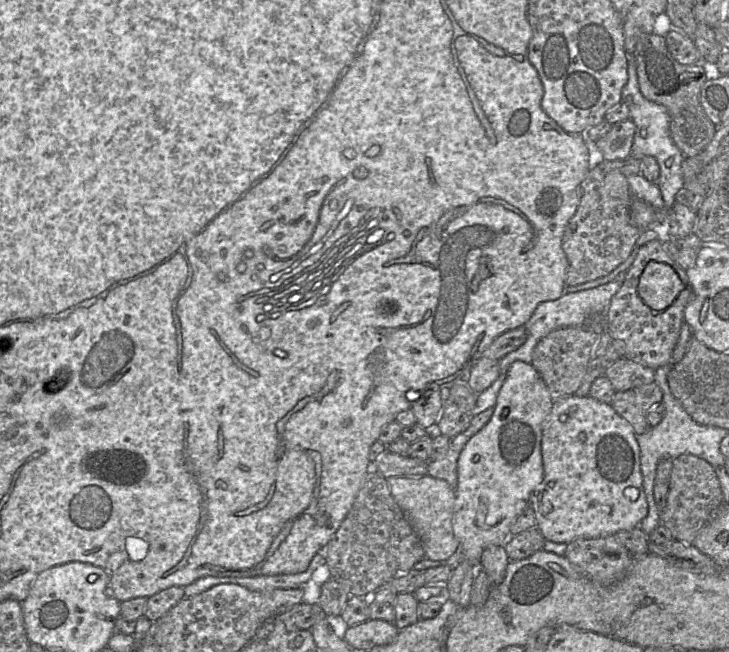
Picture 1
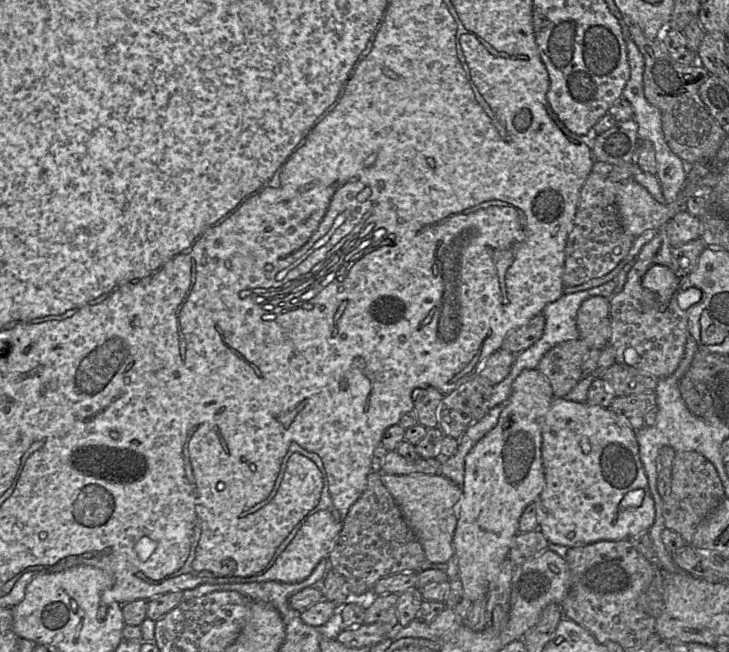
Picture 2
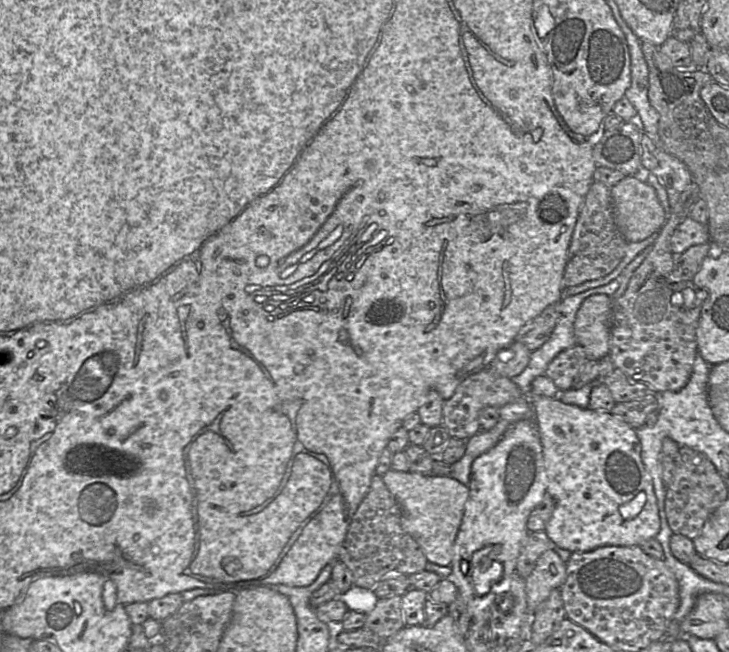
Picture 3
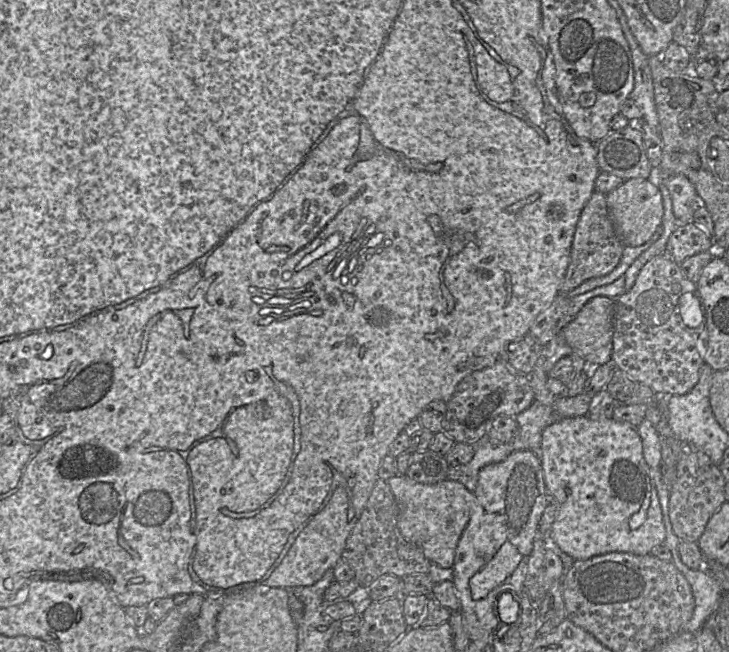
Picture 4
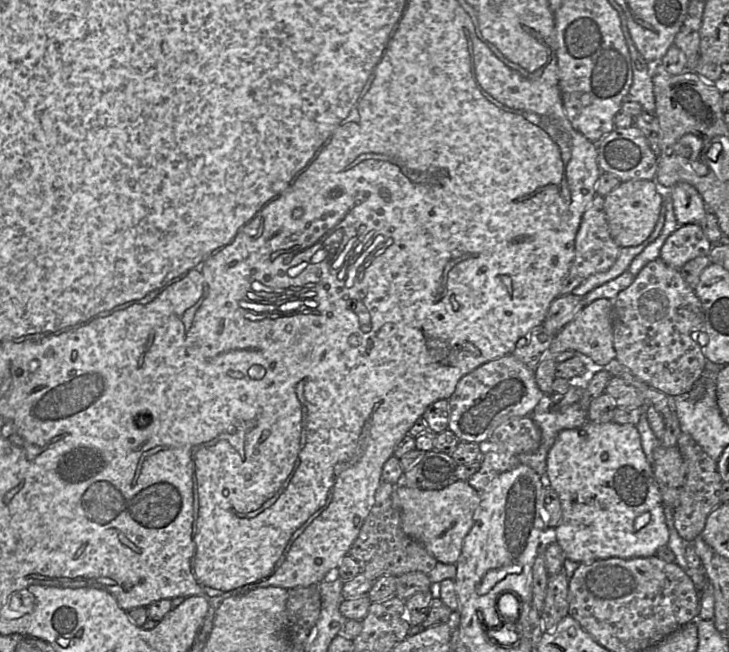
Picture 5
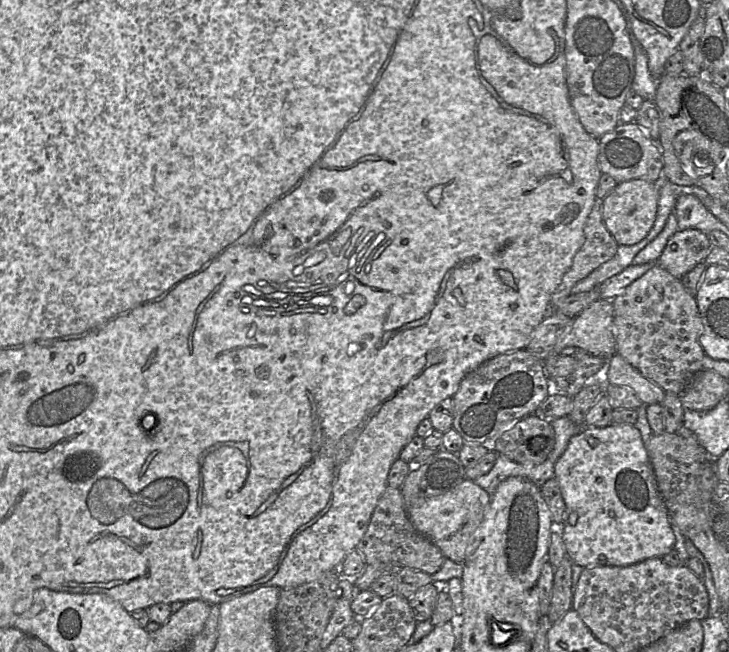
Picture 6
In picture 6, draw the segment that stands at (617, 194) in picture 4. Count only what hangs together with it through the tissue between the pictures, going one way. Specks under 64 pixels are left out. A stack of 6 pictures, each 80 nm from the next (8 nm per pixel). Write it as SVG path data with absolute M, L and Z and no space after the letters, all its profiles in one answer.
M643 179L618 183L600 201L603 221L618 245L634 245L650 232L657 214L659 189L656 184Z

